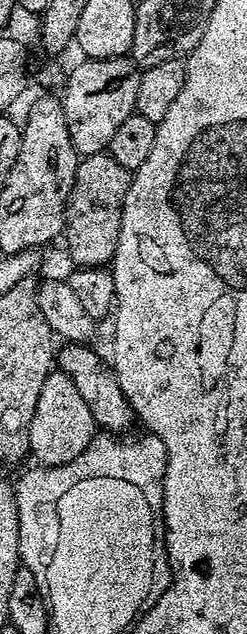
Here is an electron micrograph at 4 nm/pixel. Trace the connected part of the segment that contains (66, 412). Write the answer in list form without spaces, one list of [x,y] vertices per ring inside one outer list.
[[[52,370],[41,385],[41,397],[37,397],[37,409],[29,425],[29,455],[36,464],[44,467],[60,467],[85,453],[89,441],[97,433],[97,424],[89,405],[77,393],[77,385],[61,370]]]

